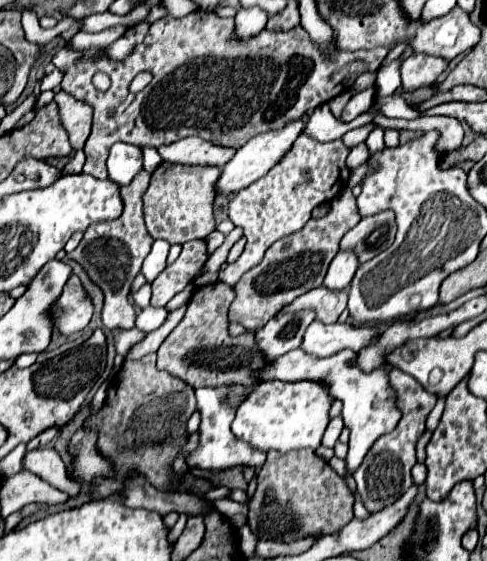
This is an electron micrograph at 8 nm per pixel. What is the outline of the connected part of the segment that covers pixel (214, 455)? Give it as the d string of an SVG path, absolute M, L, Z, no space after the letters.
M218 386L218 388L198 388L196 390L196 412L200 412L200 426L198 426L198 448L188 454L186 464L188 468L200 468L208 470L212 474L234 468L234 466L244 466L244 468L260 468L264 464L264 452L250 446L248 442L242 442L236 438L230 430L230 424L234 420L236 408L226 402L228 396L228 386Z

